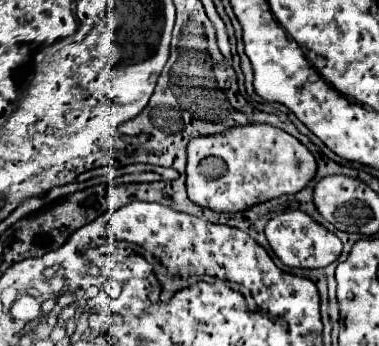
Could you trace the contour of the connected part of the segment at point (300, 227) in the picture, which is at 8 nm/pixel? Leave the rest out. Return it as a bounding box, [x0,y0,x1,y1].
[265,210,343,268]

